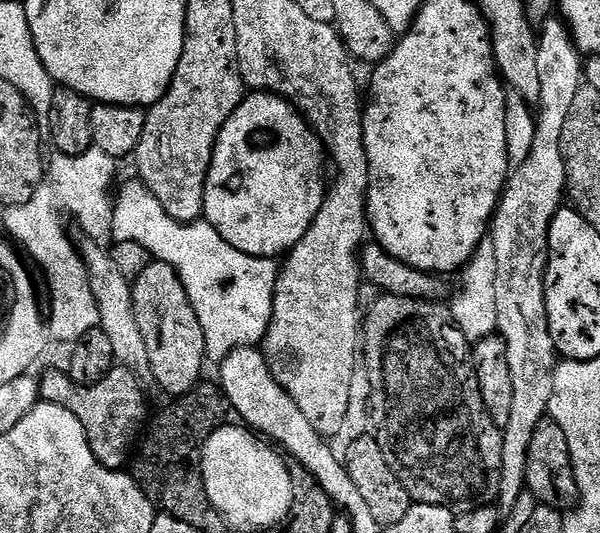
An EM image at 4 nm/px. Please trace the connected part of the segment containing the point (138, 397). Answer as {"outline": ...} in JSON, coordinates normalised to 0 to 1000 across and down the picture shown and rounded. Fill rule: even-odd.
{"outline":[[[197,685],[168,715],[147,720],[122,717],[110,694],[78,696],[65,711],[65,745],[73,756],[115,767],[115,775],[122,775],[142,805],[155,857],[162,857],[162,865],[183,884],[195,884],[213,874],[240,814],[238,792],[245,794],[248,786],[238,726],[240,720],[223,700]]]}

